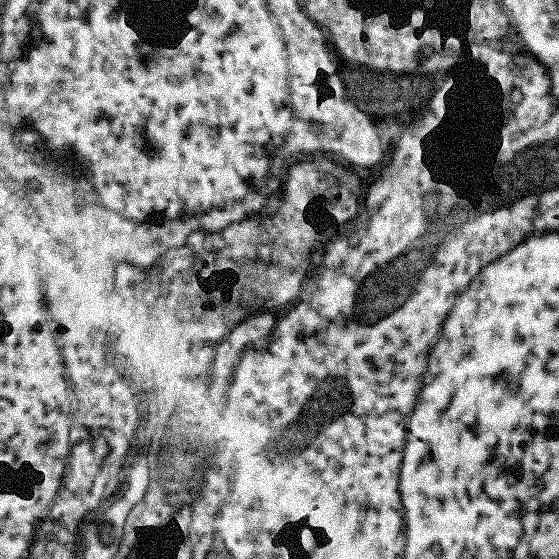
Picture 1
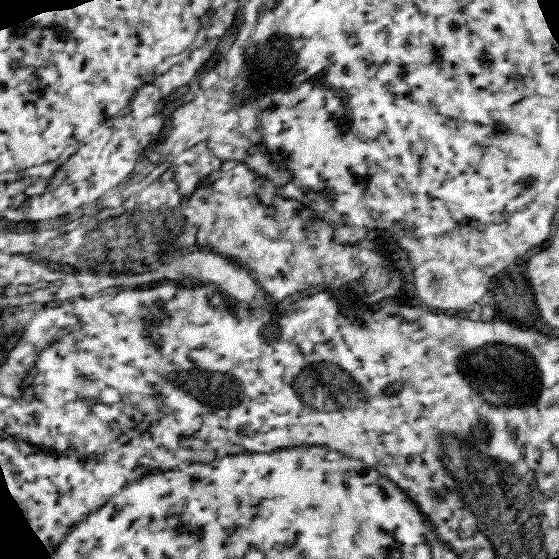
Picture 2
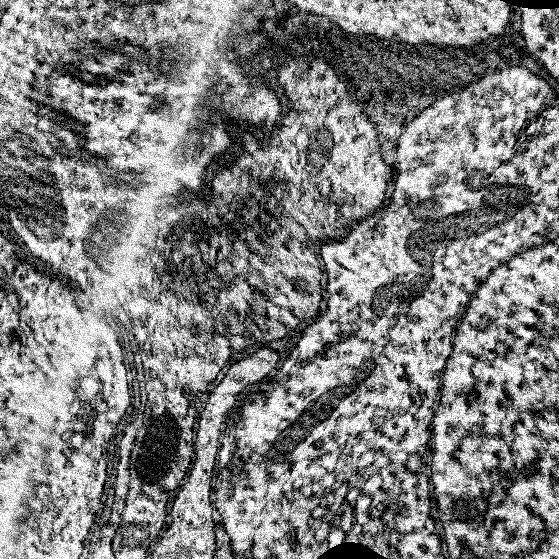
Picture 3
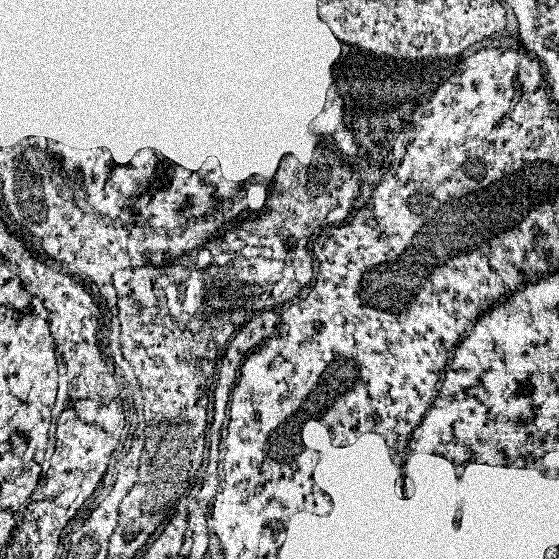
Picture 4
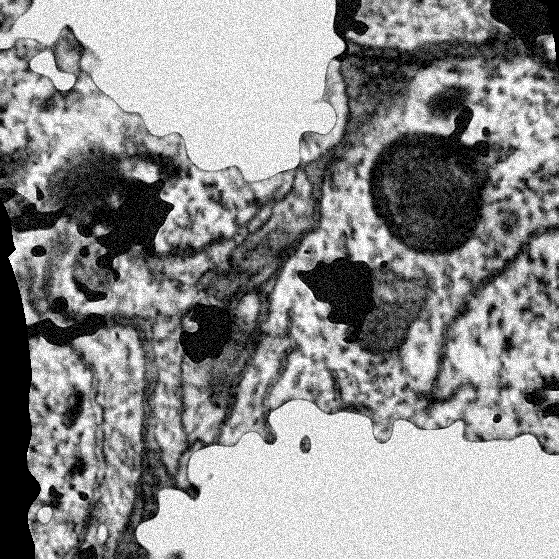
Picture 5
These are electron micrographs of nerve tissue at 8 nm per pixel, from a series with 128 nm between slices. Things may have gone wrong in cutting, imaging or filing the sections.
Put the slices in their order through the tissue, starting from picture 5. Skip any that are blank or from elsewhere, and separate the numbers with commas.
5, 2, 1, 4, 3

